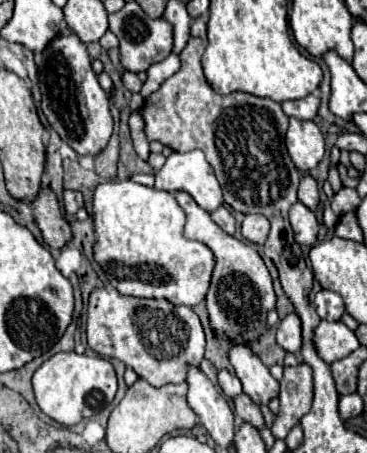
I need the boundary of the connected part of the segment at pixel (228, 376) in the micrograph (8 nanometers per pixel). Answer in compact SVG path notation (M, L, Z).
M221 369L221 371L217 373L217 381L219 381L219 387L223 389L223 393L225 393L229 399L233 399L233 397L237 397L239 393L243 393L239 379L237 379L233 373L229 373L227 369Z

